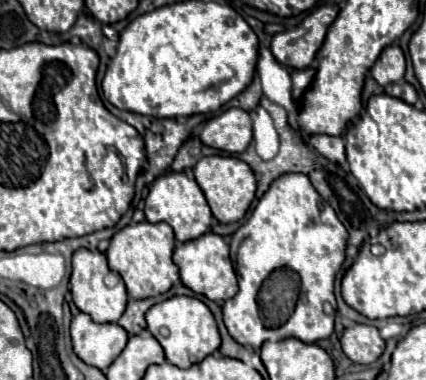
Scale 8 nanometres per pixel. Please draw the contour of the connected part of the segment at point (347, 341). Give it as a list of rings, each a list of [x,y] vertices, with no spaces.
[[[355,324],[353,328],[347,328],[343,332],[341,346],[347,358],[351,358],[353,362],[371,364],[383,354],[385,340],[381,340],[379,330],[375,326]]]

